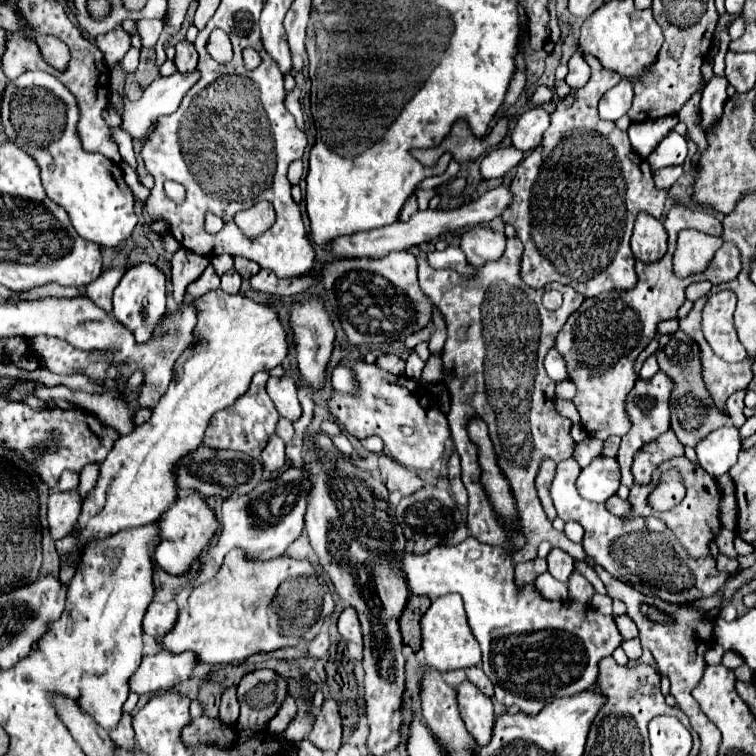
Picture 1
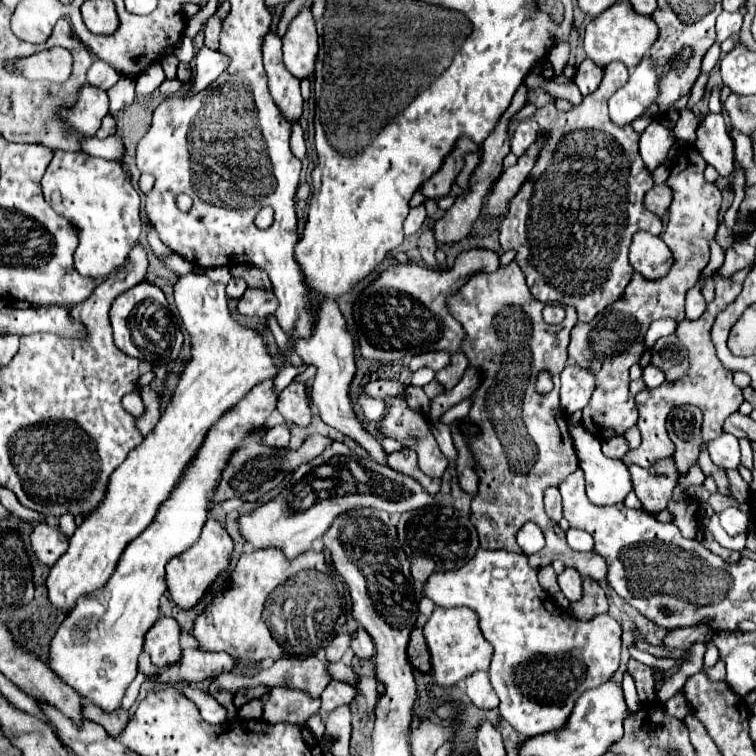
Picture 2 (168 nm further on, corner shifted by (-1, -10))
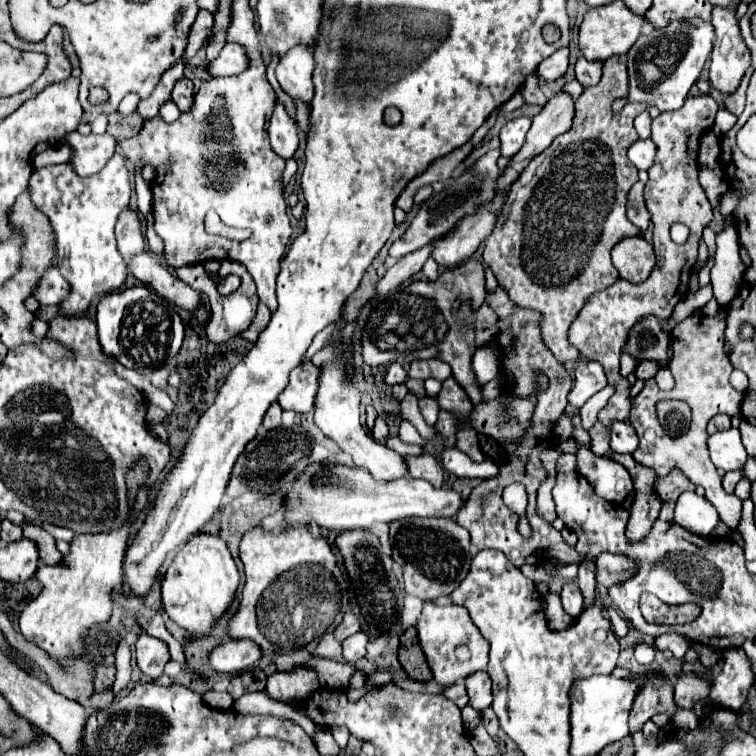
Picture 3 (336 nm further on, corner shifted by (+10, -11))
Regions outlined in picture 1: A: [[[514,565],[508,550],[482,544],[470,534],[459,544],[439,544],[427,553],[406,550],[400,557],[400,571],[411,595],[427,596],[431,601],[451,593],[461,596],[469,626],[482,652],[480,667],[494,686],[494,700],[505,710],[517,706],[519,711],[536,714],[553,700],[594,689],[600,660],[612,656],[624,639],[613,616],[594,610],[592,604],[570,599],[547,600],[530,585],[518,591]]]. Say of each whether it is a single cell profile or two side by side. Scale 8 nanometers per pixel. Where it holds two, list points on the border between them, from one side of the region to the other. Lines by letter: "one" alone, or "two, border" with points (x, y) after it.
A: one

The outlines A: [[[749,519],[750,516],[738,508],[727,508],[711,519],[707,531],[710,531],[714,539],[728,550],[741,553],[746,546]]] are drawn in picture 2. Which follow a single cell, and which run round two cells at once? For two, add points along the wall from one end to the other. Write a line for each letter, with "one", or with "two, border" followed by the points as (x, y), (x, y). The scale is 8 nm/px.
A: two, border (716, 516), (720, 526), (730, 535), (741, 532), (746, 533)

